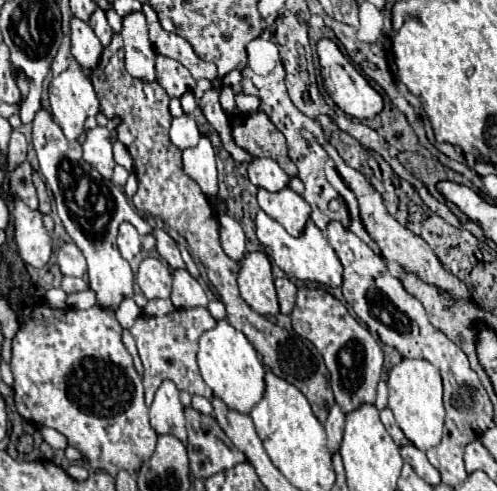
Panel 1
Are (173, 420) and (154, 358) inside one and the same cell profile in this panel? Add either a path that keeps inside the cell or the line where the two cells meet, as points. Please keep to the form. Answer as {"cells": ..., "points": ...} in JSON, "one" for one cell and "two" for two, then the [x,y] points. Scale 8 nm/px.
{"cells":"two","points":[[149,408],[153,402],[154,394],[164,380],[173,381],[180,392]]}

